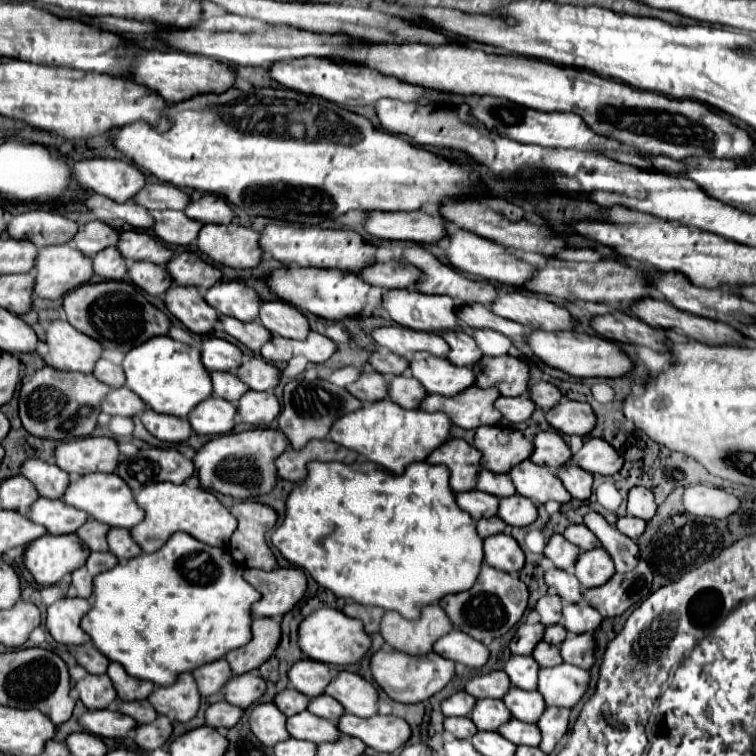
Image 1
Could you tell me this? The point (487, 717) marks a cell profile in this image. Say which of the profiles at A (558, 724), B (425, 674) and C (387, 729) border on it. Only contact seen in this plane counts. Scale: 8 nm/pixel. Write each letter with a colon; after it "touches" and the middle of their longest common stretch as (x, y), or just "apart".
A: apart
B: apart
C: apart

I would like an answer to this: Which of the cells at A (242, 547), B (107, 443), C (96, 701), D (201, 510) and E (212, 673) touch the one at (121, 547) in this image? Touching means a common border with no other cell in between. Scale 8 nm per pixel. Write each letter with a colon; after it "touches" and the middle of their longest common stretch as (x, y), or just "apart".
A: apart
B: apart
C: apart
D: touches (135, 541)
E: apart

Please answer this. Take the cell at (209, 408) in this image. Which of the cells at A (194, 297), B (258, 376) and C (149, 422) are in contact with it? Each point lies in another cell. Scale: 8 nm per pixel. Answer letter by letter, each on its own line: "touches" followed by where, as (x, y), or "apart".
A: apart
B: apart
C: touches (190, 425)

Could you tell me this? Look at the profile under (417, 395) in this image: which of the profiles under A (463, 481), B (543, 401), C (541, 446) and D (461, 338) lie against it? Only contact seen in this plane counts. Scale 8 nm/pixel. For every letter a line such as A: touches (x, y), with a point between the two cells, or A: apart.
A: apart
B: apart
C: apart
D: apart

